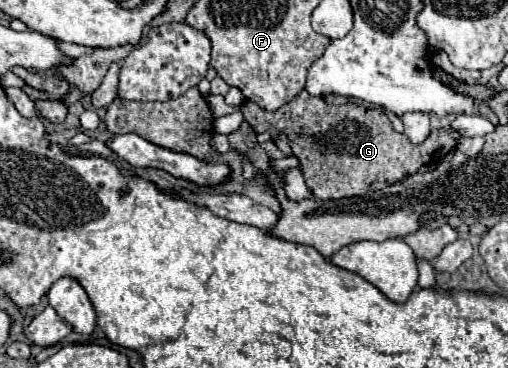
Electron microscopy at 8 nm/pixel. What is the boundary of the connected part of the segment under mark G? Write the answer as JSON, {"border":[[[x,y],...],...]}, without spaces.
{"border":[[[302,90],[276,112],[266,112],[252,102],[244,102],[234,108],[224,102],[224,96],[210,94],[206,100],[216,118],[238,110],[254,132],[268,132],[272,136],[272,142],[276,142],[280,132],[286,132],[288,144],[294,156],[300,160],[308,186],[316,186],[310,190],[318,200],[364,196],[372,182],[398,182],[410,174],[416,174],[422,166],[438,164],[458,144],[450,136],[452,128],[434,130],[422,144],[412,144],[404,134],[398,134],[392,128],[388,116],[380,106],[362,106],[354,102],[328,106],[324,98],[310,96],[306,90]]]}

